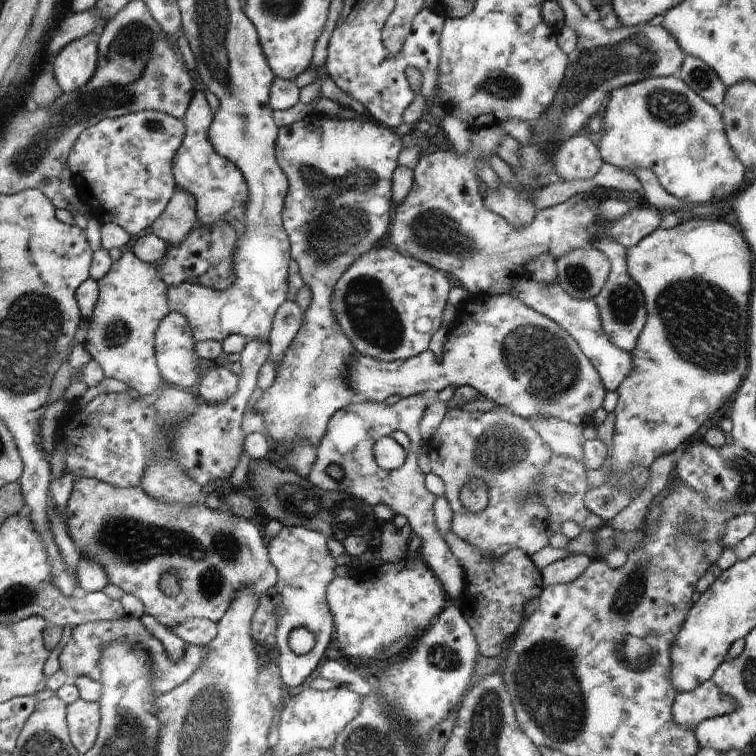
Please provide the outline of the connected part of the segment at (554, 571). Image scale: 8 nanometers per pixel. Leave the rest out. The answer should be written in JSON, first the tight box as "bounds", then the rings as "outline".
{"bounds":[539,555,594,586],"outline":[[[570,555],[565,559],[550,563],[546,568],[539,569],[543,582],[542,586],[568,584],[576,580],[588,565],[594,560],[586,555]]]}

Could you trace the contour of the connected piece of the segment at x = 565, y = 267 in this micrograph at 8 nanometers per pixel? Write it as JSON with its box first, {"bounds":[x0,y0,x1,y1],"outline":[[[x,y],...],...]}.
{"bounds":[556,245,611,299],"outline":[[[592,245],[573,250],[556,262],[557,280],[573,299],[598,296],[611,271],[610,259]]]}

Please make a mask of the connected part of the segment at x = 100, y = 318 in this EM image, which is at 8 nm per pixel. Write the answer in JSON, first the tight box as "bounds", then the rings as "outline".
{"bounds":[83,251,170,397],"outline":[[[132,251],[122,253],[111,265],[109,272],[99,281],[99,297],[92,316],[87,318],[88,331],[83,342],[86,352],[102,368],[106,378],[116,378],[138,391],[140,397],[160,391],[163,378],[157,367],[155,334],[160,321],[170,312],[168,308],[167,284],[160,278],[158,270],[150,263],[142,262]]]}

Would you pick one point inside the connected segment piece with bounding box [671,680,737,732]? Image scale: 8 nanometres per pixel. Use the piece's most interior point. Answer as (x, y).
(688, 710)

